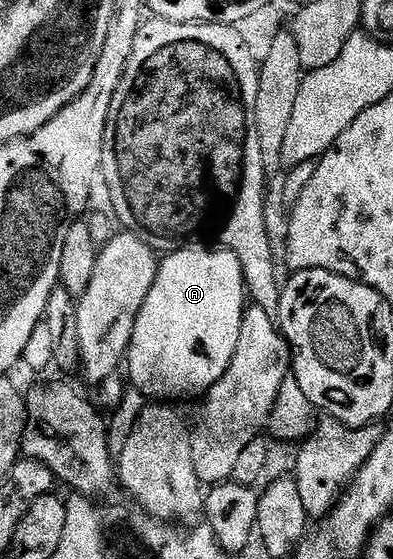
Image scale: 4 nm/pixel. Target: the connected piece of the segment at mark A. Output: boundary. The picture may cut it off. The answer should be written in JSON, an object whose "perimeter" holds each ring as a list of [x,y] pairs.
{"perimeter":[[[206,247],[210,249],[175,249],[173,253],[165,254],[161,258],[158,274],[152,283],[152,291],[148,291],[148,299],[144,299],[144,307],[138,312],[136,327],[132,331],[130,348],[126,351],[125,360],[130,361],[130,381],[133,388],[138,389],[147,399],[166,399],[162,397],[178,397],[181,393],[205,394],[228,371],[228,363],[232,363],[232,355],[236,355],[236,343],[240,339],[240,323],[242,322],[242,310],[248,301],[248,294],[242,279],[242,268],[225,247]]]}

